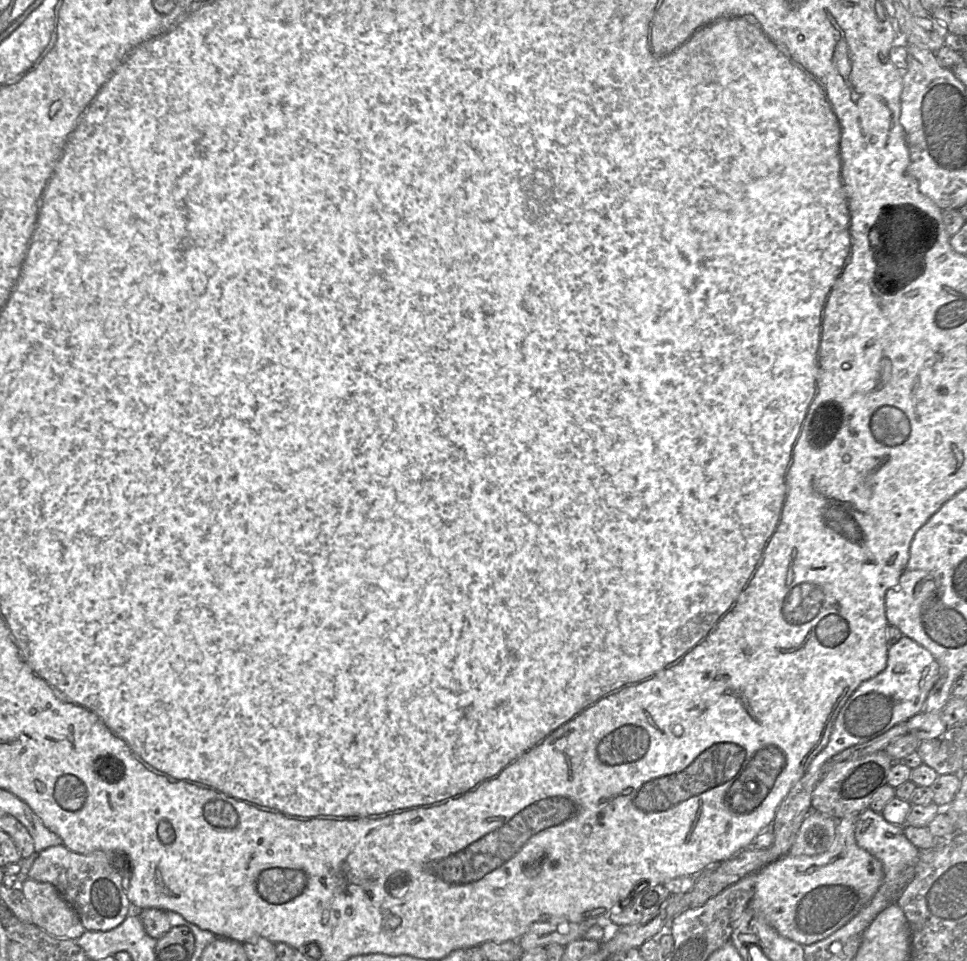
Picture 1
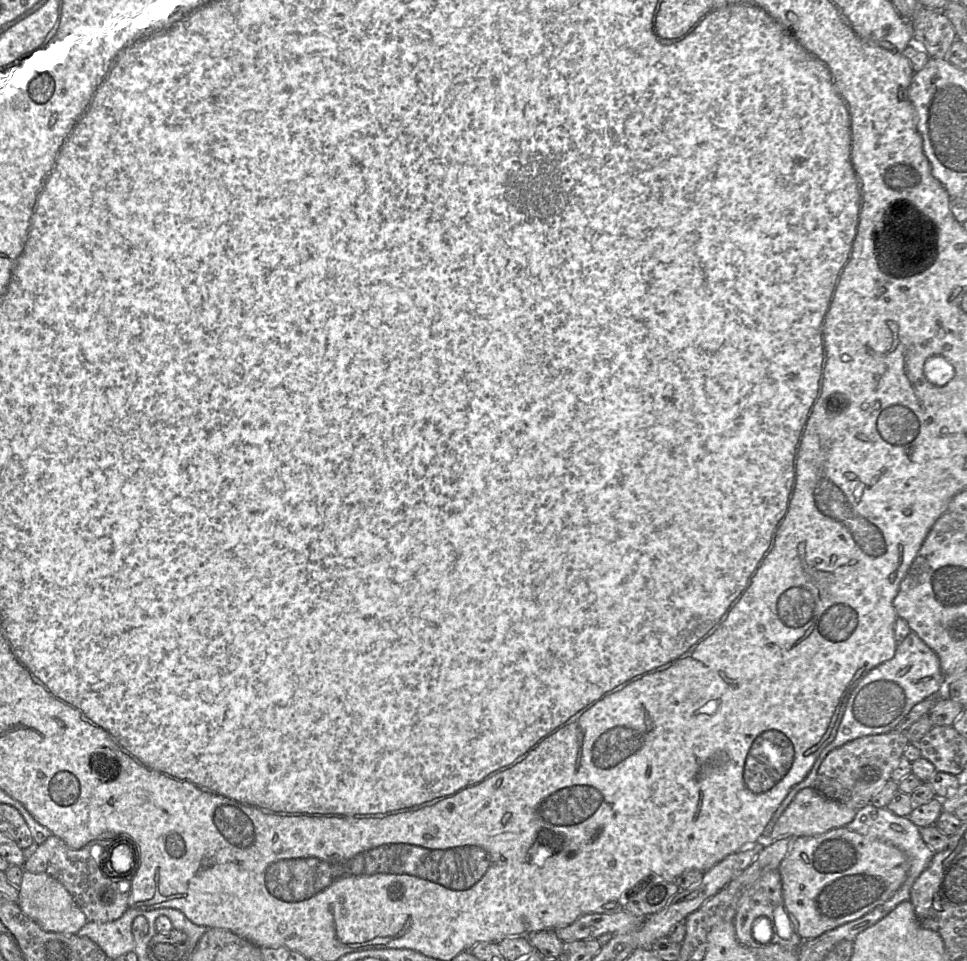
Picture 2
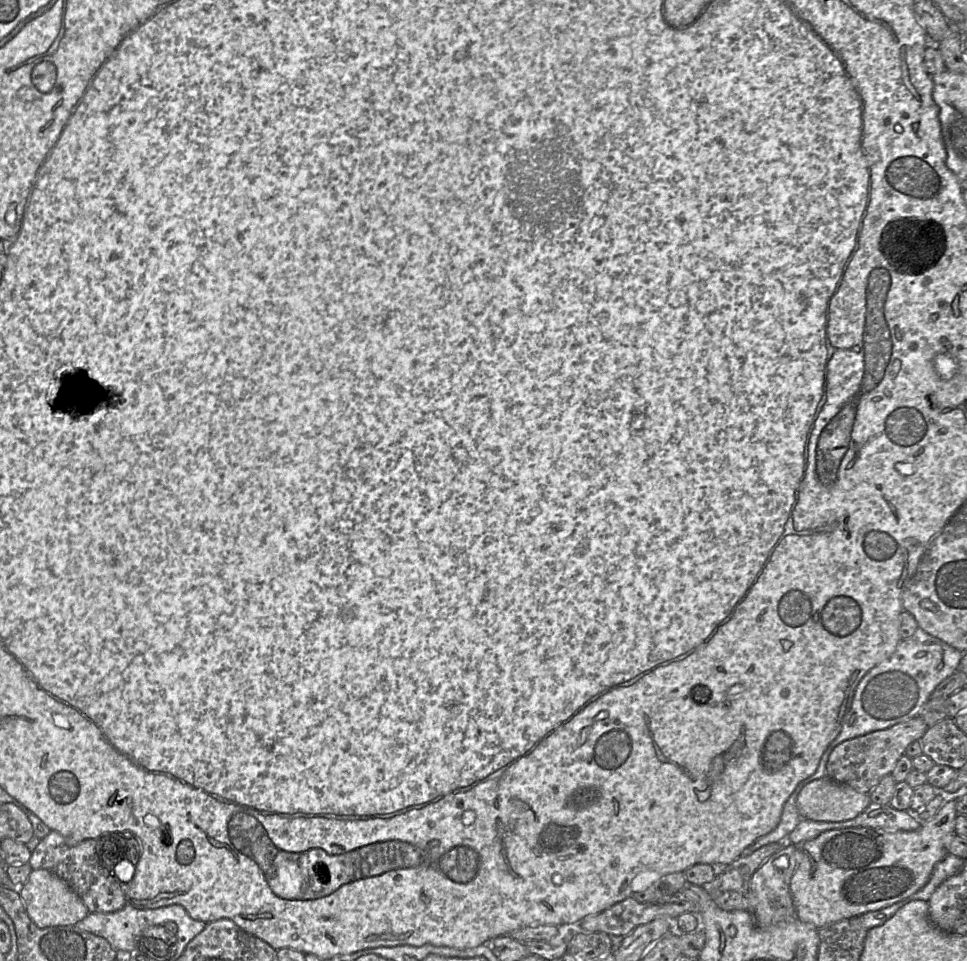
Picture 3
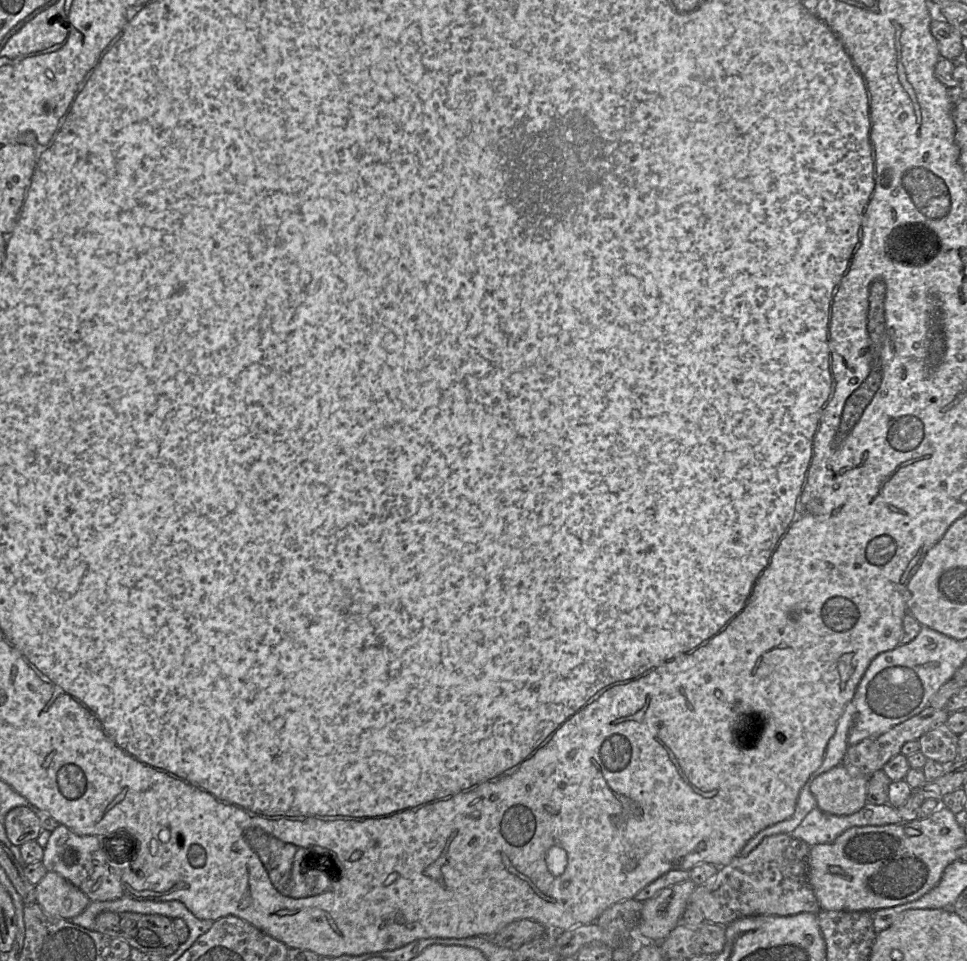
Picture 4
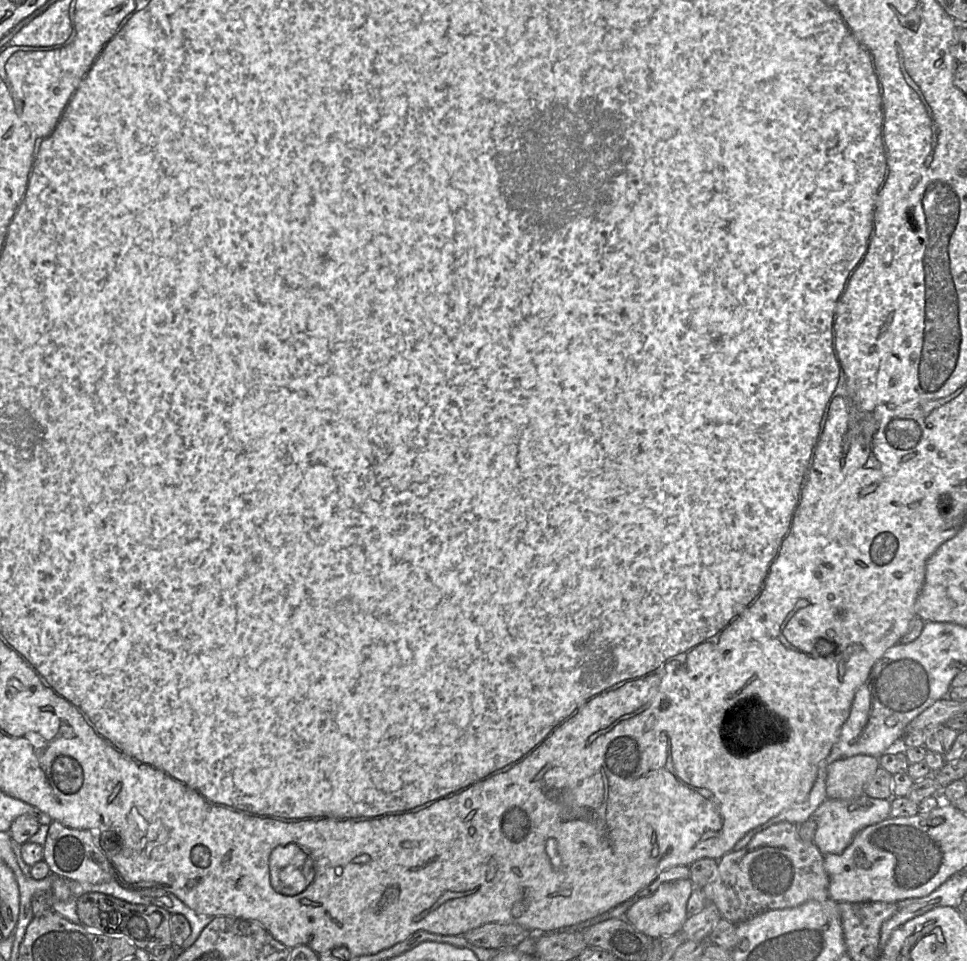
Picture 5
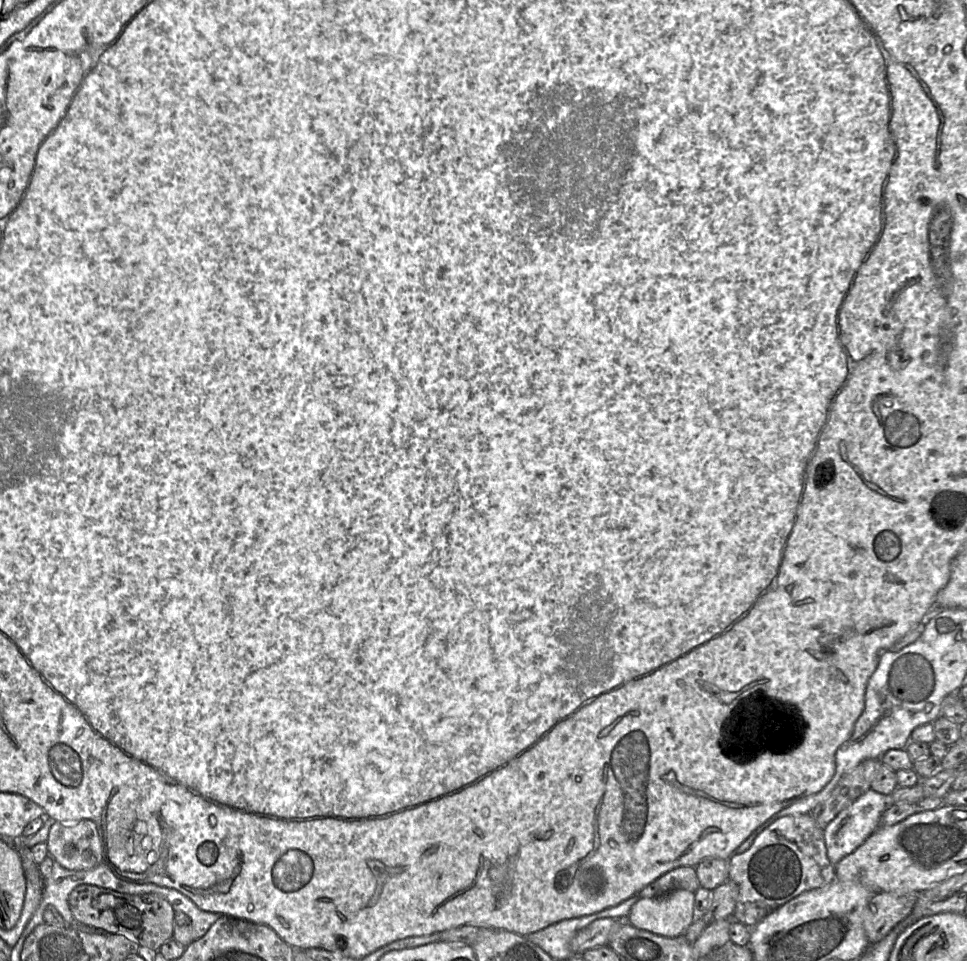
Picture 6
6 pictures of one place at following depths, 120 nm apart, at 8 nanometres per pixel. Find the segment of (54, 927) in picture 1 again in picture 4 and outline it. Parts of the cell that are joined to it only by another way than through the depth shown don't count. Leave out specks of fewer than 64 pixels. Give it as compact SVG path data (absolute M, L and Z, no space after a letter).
M47 872L35 891L36 903L47 915L65 920L82 913L90 902L78 887L55 872Z

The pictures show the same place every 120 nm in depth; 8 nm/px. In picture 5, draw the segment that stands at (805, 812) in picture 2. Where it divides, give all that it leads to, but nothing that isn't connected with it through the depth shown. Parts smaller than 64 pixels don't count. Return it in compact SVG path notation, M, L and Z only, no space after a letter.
M856 755L836 760L827 767L827 799L854 800L865 794L865 786L880 767L879 759Z

